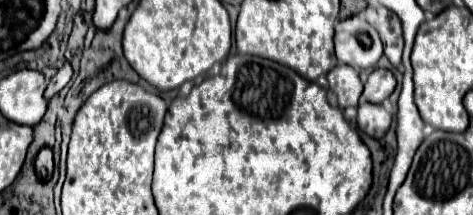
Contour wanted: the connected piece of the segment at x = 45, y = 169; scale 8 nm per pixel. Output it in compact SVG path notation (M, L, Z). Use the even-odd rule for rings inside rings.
M44 146L38 156L36 156L36 172L42 180L50 180L52 176L52 168L54 168L54 162L52 162L52 148Z

